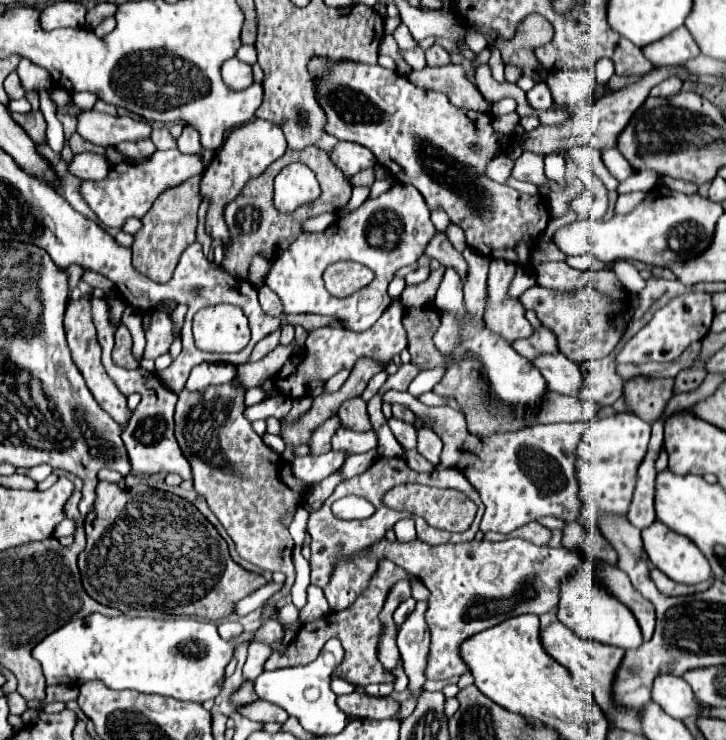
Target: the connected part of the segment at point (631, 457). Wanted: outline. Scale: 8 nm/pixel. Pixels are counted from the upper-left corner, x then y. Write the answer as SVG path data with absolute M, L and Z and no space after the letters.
M616 413L612 417L604 417L594 421L582 435L578 445L578 483L580 483L580 499L582 513L578 521L584 525L587 533L598 530L593 512L626 513L632 491L636 485L636 471L642 463L650 441L650 425L638 419L632 413Z

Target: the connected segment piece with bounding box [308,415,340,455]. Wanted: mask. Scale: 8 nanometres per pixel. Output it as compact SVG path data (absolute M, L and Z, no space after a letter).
M334 415L334 417L330 417L328 421L324 421L324 423L314 431L314 435L312 435L310 443L308 443L314 455L322 455L322 453L328 453L328 451L330 451L330 439L332 439L332 435L336 433L338 427L340 427L340 425L338 425L338 415Z

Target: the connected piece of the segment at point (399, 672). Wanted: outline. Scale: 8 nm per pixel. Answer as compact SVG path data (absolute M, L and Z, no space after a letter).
M400 661L400 665L398 665L398 667L396 667L392 673L396 677L396 681L394 683L394 691L404 691L408 685L408 678L404 672L402 661Z

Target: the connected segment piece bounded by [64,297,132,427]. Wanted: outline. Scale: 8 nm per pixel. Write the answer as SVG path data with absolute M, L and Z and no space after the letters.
M90 297L82 299L82 301L70 301L68 309L66 309L66 317L64 317L64 327L66 327L66 339L68 339L68 347L72 351L72 361L76 363L76 367L80 369L90 393L94 395L94 399L100 403L100 407L122 427L126 427L126 421L130 421L132 417L132 409L128 409L126 397L118 391L118 387L114 385L114 381L106 375L102 363L100 363L100 345L96 341L96 331L90 319Z

